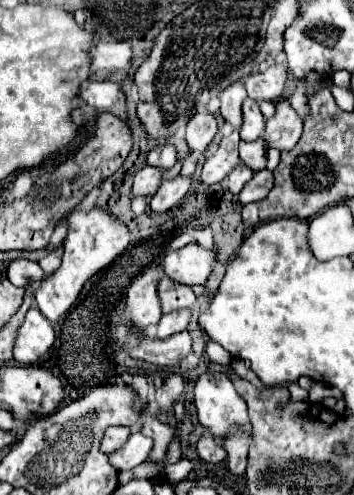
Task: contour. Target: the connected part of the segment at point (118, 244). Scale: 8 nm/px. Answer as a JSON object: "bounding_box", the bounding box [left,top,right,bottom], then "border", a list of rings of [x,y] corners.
{"bounding_box":[35,208,131,322],"border":[[[93,208],[89,212],[73,210],[69,214],[69,232],[63,242],[63,246],[65,246],[63,262],[51,276],[47,276],[41,282],[41,286],[35,292],[41,314],[49,322],[57,322],[59,316],[65,314],[77,300],[81,286],[93,274],[97,274],[105,266],[109,266],[129,246],[129,242],[131,242],[131,232],[127,230],[127,226],[123,222],[119,222],[117,218],[113,218],[111,214],[107,214],[105,210],[101,210],[101,208]]]}

